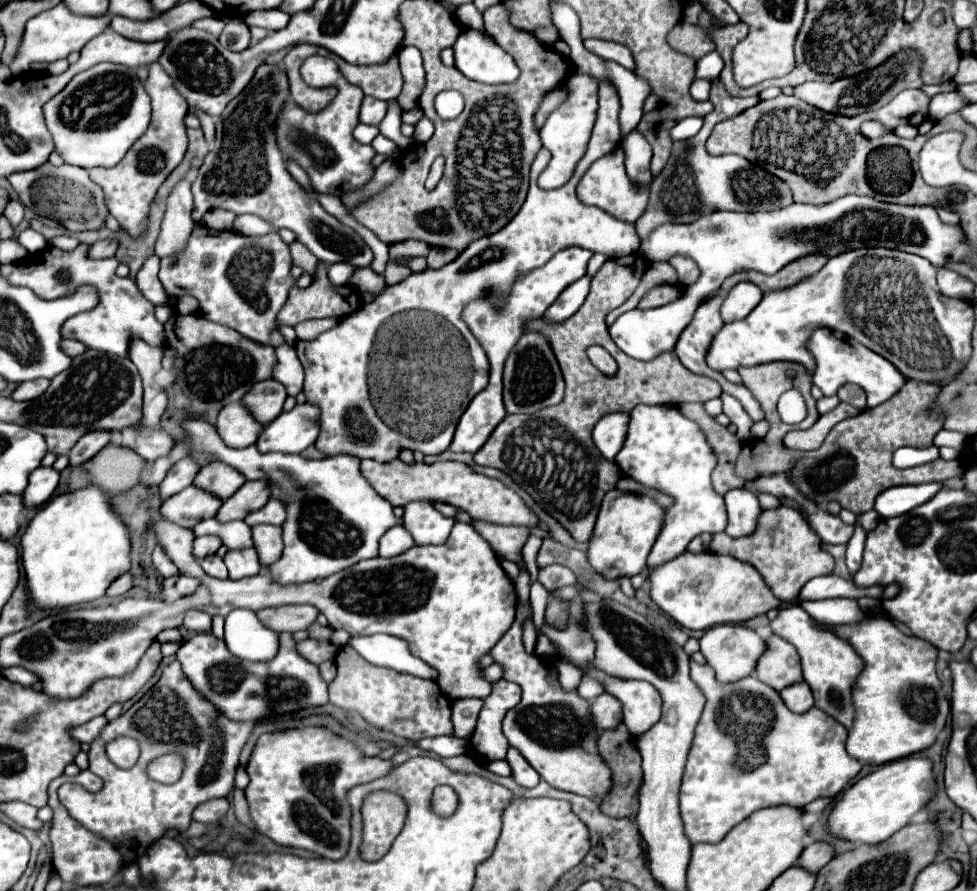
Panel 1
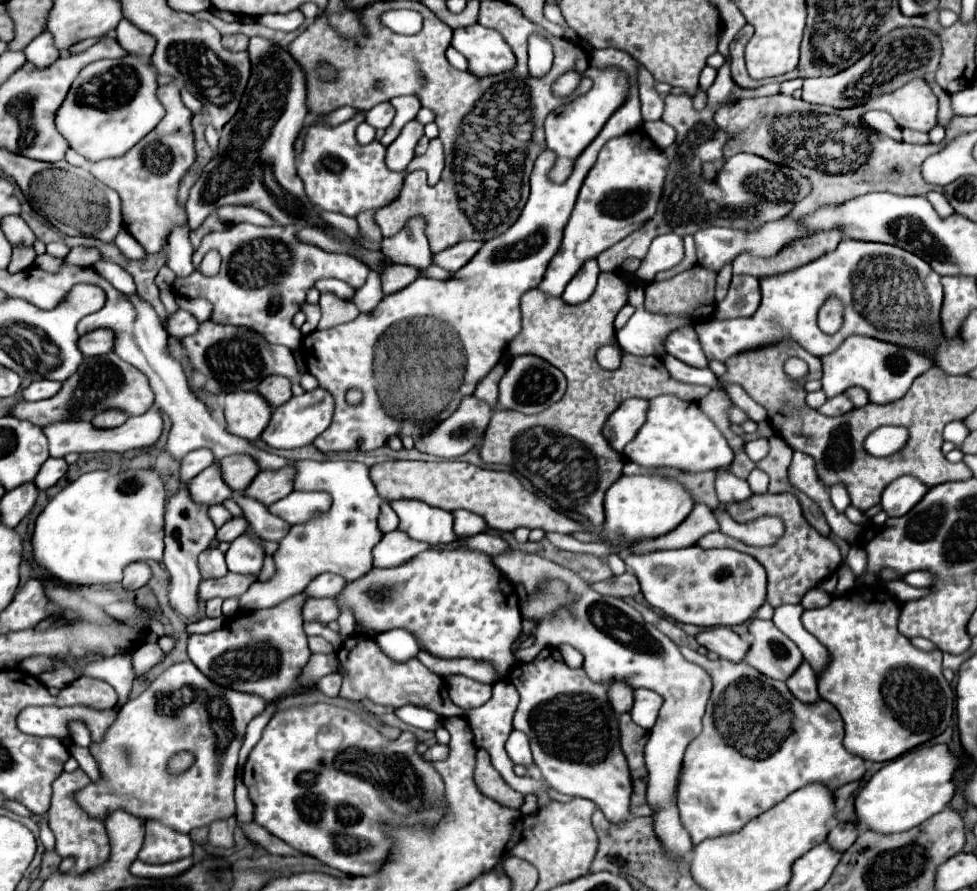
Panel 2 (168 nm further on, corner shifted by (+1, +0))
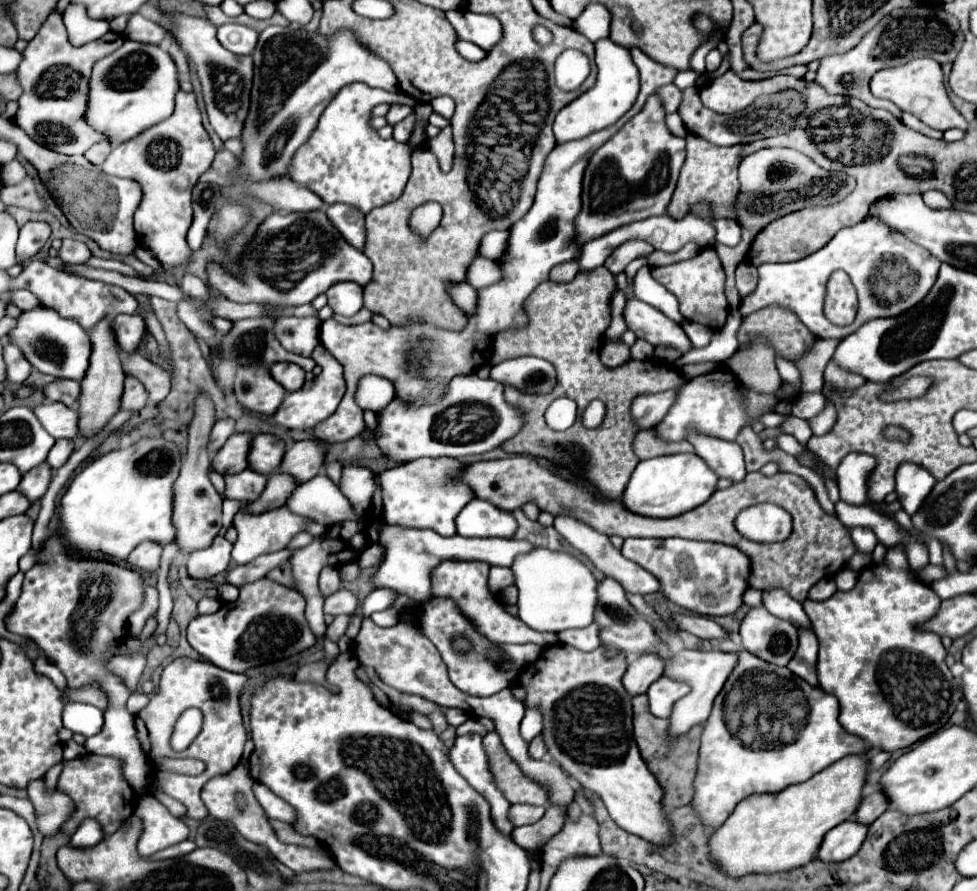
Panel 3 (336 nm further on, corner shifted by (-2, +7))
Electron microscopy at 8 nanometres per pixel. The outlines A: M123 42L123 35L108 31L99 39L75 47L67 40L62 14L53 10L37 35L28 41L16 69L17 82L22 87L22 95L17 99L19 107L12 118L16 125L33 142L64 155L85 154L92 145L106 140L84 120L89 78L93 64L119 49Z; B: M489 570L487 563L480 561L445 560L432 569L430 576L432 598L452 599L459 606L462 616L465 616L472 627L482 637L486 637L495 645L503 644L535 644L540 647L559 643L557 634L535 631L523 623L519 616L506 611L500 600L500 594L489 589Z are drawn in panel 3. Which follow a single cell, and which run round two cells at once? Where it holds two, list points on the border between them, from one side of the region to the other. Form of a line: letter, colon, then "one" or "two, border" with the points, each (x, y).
A: one
B: one

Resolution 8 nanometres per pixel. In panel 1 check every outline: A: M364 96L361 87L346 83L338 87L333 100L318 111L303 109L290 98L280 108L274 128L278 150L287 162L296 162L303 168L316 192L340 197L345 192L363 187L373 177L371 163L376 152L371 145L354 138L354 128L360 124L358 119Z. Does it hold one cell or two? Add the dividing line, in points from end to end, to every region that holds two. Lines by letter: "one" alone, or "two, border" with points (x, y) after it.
A: one

